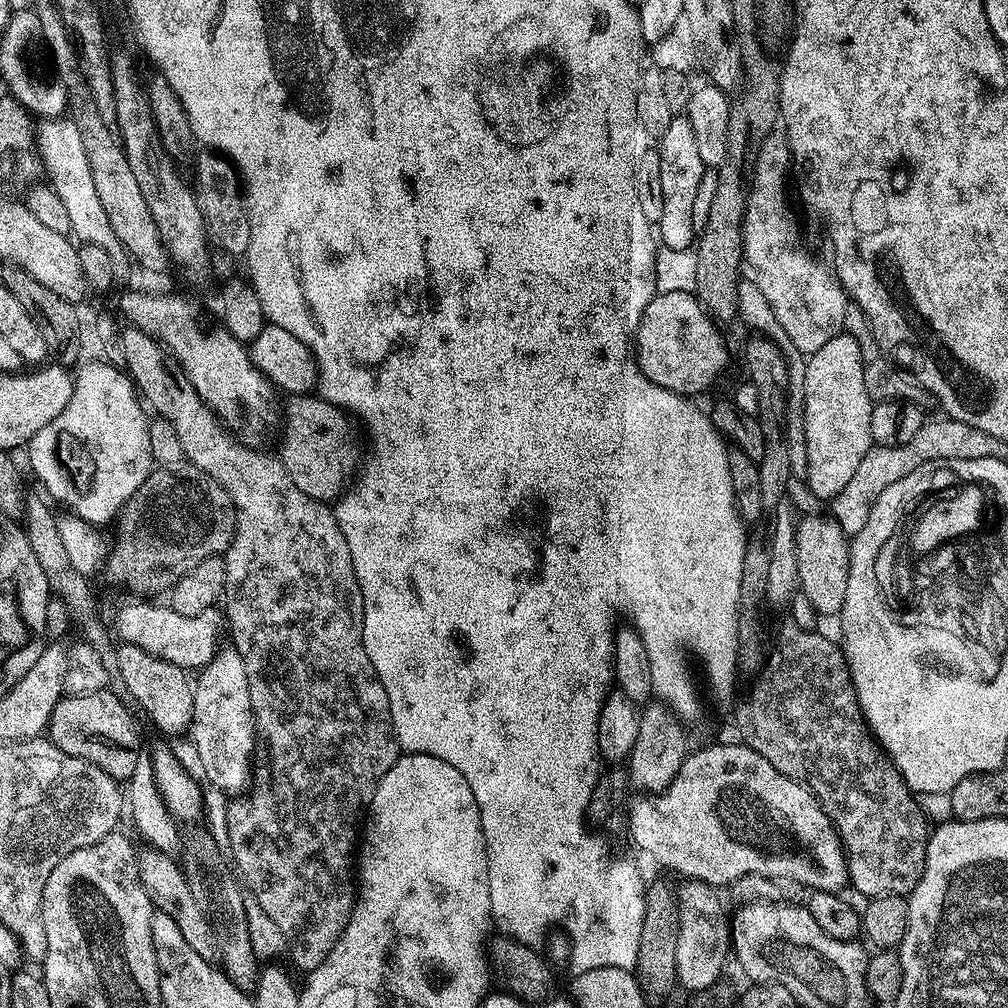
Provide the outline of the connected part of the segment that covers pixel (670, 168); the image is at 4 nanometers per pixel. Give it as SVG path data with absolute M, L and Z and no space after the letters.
M673 115L666 134L659 137L658 155L662 166L662 218L658 225L658 240L663 247L686 251L693 247L698 236L694 226L694 197L698 182L702 182L704 163L698 155L698 141L690 126L687 115Z

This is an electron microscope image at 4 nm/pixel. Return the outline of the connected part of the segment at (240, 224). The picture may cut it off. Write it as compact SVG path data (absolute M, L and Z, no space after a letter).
M197 151L194 156L194 161L196 160L194 191L198 206L202 210L204 225L208 227L215 247L217 244L222 251L229 252L232 256L243 257L250 246L250 218L246 196L242 191L242 181L236 171L236 166L222 152L200 151Z

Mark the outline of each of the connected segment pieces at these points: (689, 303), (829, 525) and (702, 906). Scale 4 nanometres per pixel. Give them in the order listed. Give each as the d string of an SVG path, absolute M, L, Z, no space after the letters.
M657 292L646 306L634 341L644 376L680 396L696 398L723 374L728 364L728 344L719 327L693 293Z
M808 516L796 525L799 591L810 600L821 617L836 618L842 610L842 602L846 602L850 540L835 520L824 516Z
M685 879L681 888L678 888L678 909L680 922L678 925L678 939L676 941L676 979L679 987L688 988L689 993L706 990L706 986L721 979L724 968L724 959L730 956L730 916L724 913L724 904L715 887L703 884L701 880Z

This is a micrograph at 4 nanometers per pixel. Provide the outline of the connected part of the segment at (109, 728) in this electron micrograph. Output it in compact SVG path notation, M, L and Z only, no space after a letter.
M112 690L81 696L65 695L54 706L46 732L52 743L57 744L66 754L98 766L117 782L131 780L134 768L142 759L140 732L136 729L127 706Z

